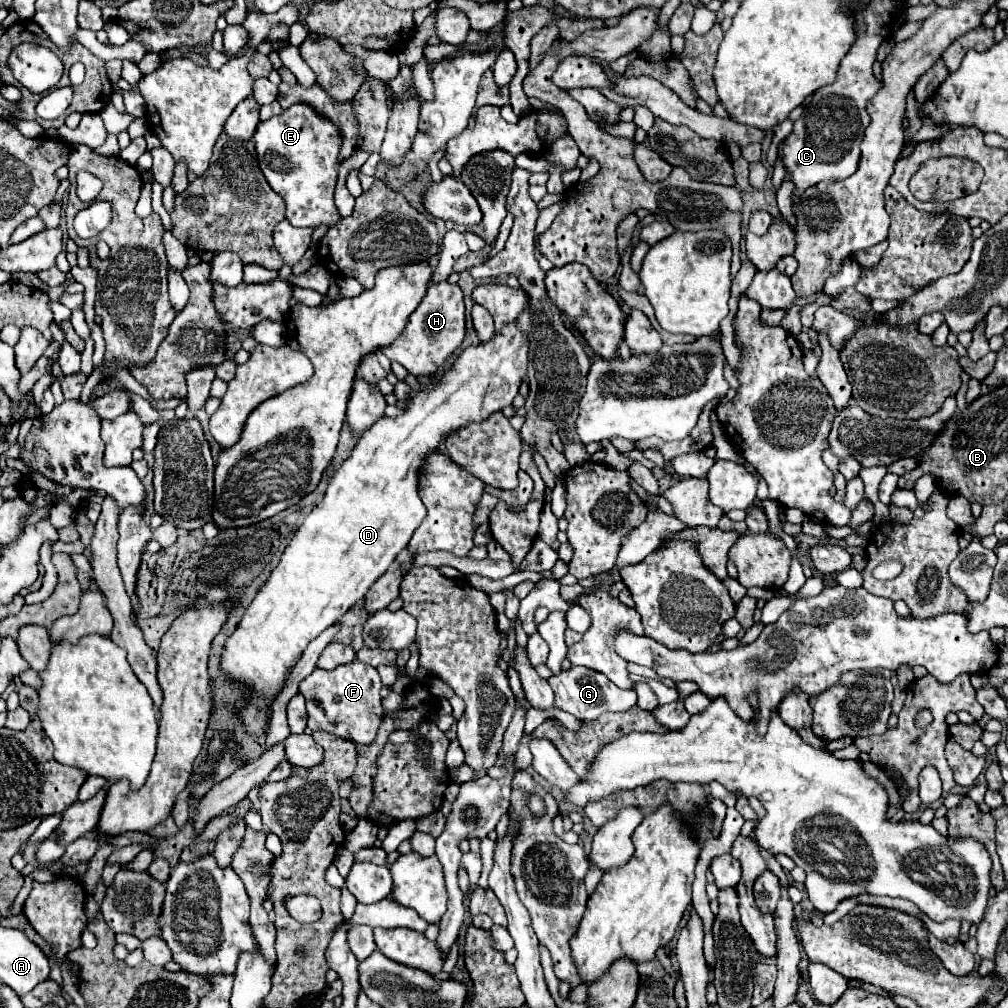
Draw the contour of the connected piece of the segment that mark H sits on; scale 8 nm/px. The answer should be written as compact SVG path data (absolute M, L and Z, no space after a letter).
M441 280L439 284L431 284L425 298L421 300L419 308L409 316L409 322L403 334L387 344L383 352L389 360L399 362L409 374L415 376L431 376L443 368L443 362L459 348L465 338L465 304L463 304L463 290L457 284L449 284Z

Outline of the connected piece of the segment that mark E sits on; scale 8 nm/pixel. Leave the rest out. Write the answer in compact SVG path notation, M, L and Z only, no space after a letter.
M293 104L283 114L273 116L267 122L259 122L253 140L255 140L255 152L257 152L261 172L265 174L269 186L287 204L287 220L293 226L319 226L319 224L335 226L341 218L337 214L337 208L335 208L335 202L333 202L333 190L335 190L337 172L339 172L337 154L339 154L339 146L341 146L337 128L329 120L323 120L311 106Z

